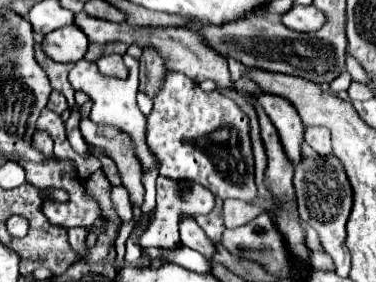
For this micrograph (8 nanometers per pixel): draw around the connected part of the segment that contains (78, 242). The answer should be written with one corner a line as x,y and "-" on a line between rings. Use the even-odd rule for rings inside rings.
76,227
74,231
68,231
68,237
70,237
70,245
74,247
74,251
78,251
78,259
84,259
86,257
86,247
84,247
84,239
88,235
89,230
85,227

